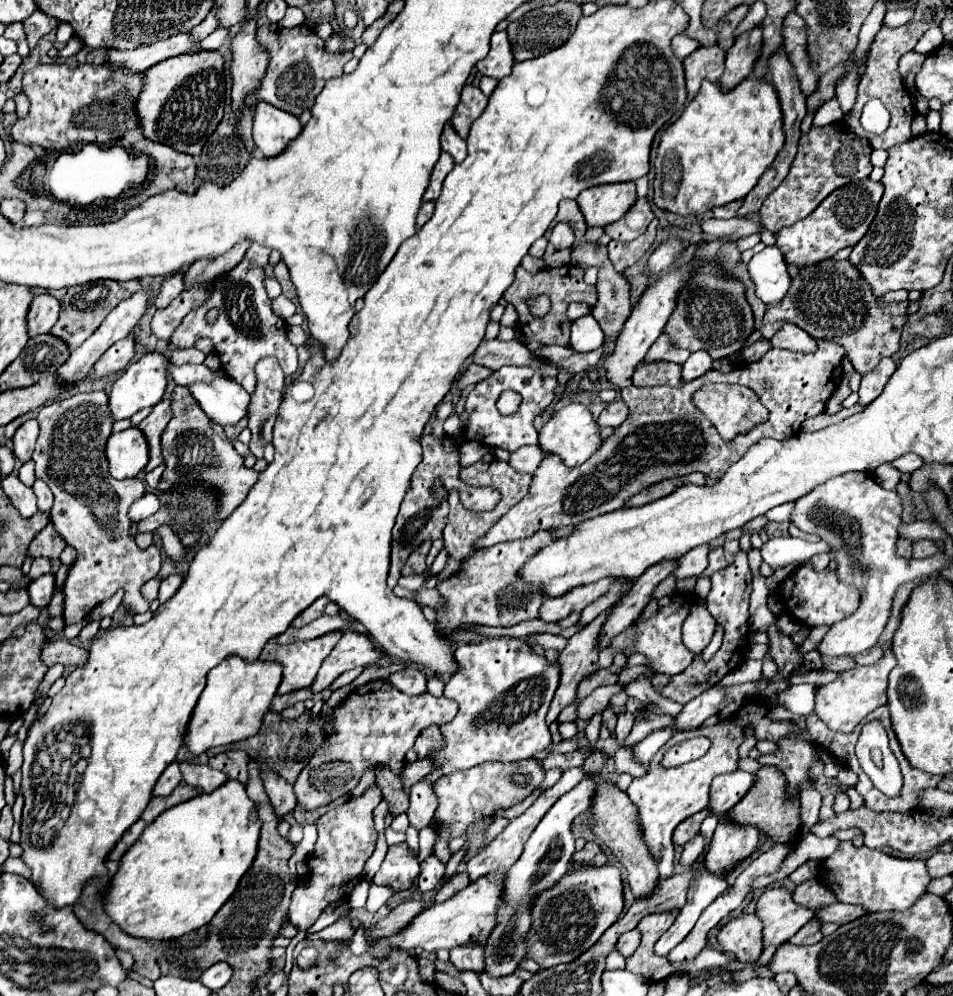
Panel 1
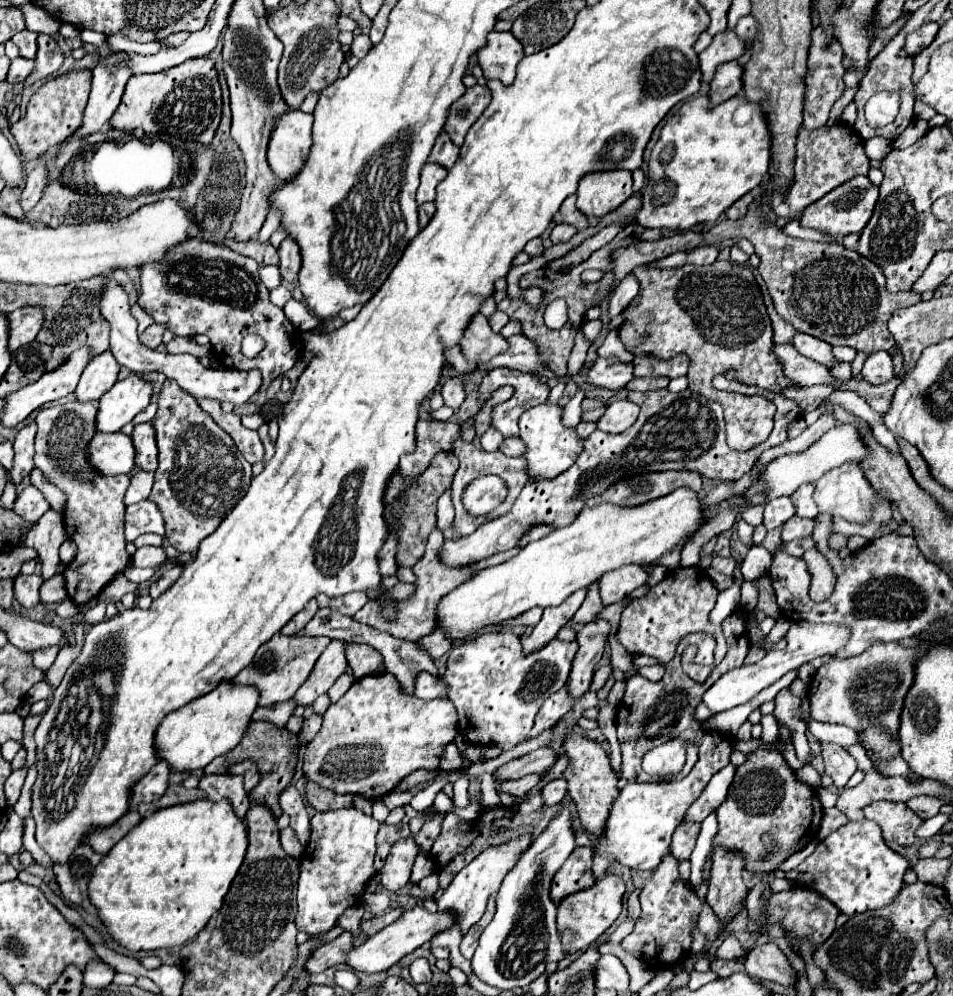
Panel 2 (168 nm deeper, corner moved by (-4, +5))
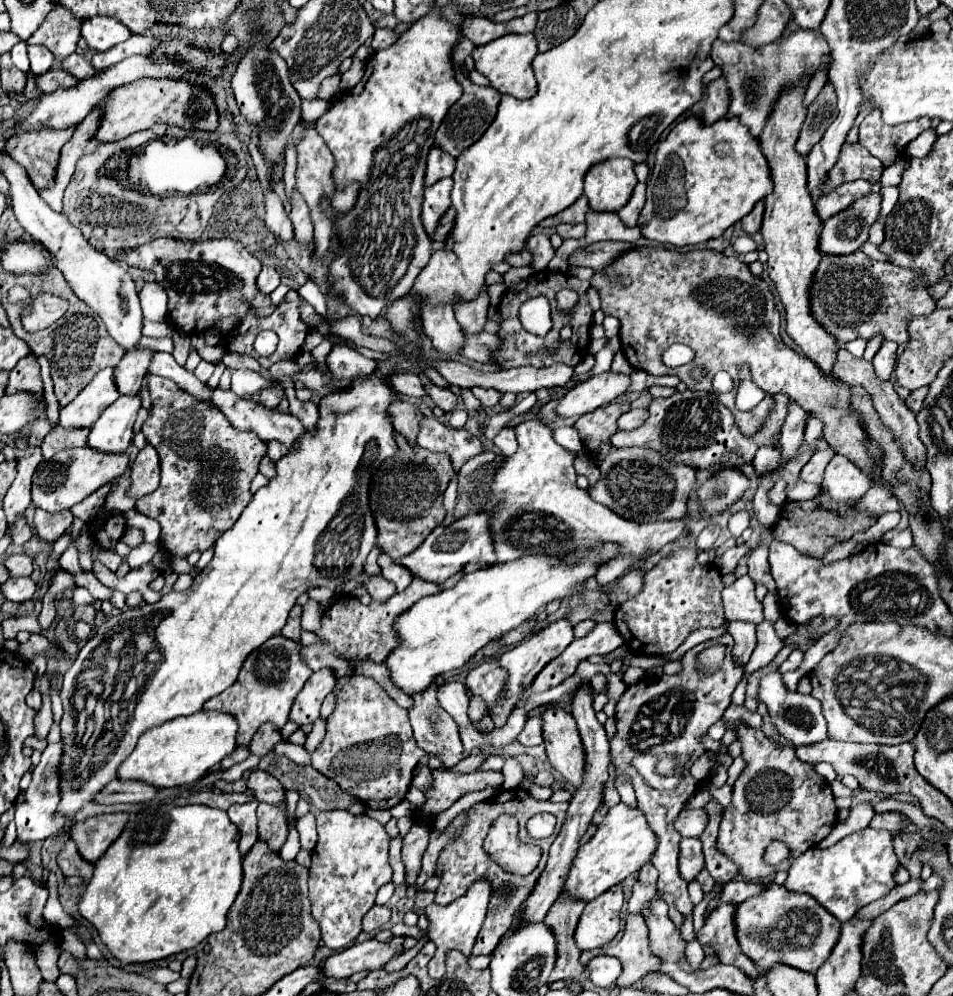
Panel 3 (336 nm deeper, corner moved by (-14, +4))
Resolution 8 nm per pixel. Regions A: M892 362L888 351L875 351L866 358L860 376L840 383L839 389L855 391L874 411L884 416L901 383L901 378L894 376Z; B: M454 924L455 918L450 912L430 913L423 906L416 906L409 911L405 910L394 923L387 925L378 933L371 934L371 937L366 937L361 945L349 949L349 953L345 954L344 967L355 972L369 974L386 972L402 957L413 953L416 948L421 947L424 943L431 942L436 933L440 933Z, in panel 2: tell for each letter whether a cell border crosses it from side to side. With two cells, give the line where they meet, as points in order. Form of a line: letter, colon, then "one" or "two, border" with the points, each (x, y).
A: two, border (894, 376), (879, 384), (871, 384), (864, 378), (859, 377)
B: one

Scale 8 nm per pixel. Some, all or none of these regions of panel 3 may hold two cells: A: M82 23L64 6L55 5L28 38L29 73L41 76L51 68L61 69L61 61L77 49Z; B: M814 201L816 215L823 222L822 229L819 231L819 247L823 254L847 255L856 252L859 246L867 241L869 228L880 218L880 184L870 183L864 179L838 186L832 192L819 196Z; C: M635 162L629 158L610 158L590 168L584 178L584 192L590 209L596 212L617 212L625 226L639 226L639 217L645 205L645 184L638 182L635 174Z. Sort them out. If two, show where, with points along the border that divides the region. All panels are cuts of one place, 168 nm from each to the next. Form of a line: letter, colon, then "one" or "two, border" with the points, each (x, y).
A: two, border (27, 45), (42, 44), (45, 46), (54, 55), (52, 67)
B: two, border (875, 183), (869, 193), (859, 197), (845, 209), (829, 217), (823, 223)
C: two, border (638, 182), (633, 188), (628, 201), (618, 212)

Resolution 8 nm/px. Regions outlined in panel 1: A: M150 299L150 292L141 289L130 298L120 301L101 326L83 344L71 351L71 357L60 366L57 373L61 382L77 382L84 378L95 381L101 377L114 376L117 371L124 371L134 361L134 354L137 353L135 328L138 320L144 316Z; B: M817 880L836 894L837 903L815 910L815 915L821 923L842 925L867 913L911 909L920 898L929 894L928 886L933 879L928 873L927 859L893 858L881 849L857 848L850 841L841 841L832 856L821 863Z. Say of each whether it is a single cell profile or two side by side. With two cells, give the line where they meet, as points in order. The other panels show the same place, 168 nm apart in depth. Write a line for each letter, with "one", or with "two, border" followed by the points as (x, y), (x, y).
A: two, border (134, 331), (118, 339), (93, 364), (87, 377)
B: two, border (837, 902), (857, 903), (867, 912)

